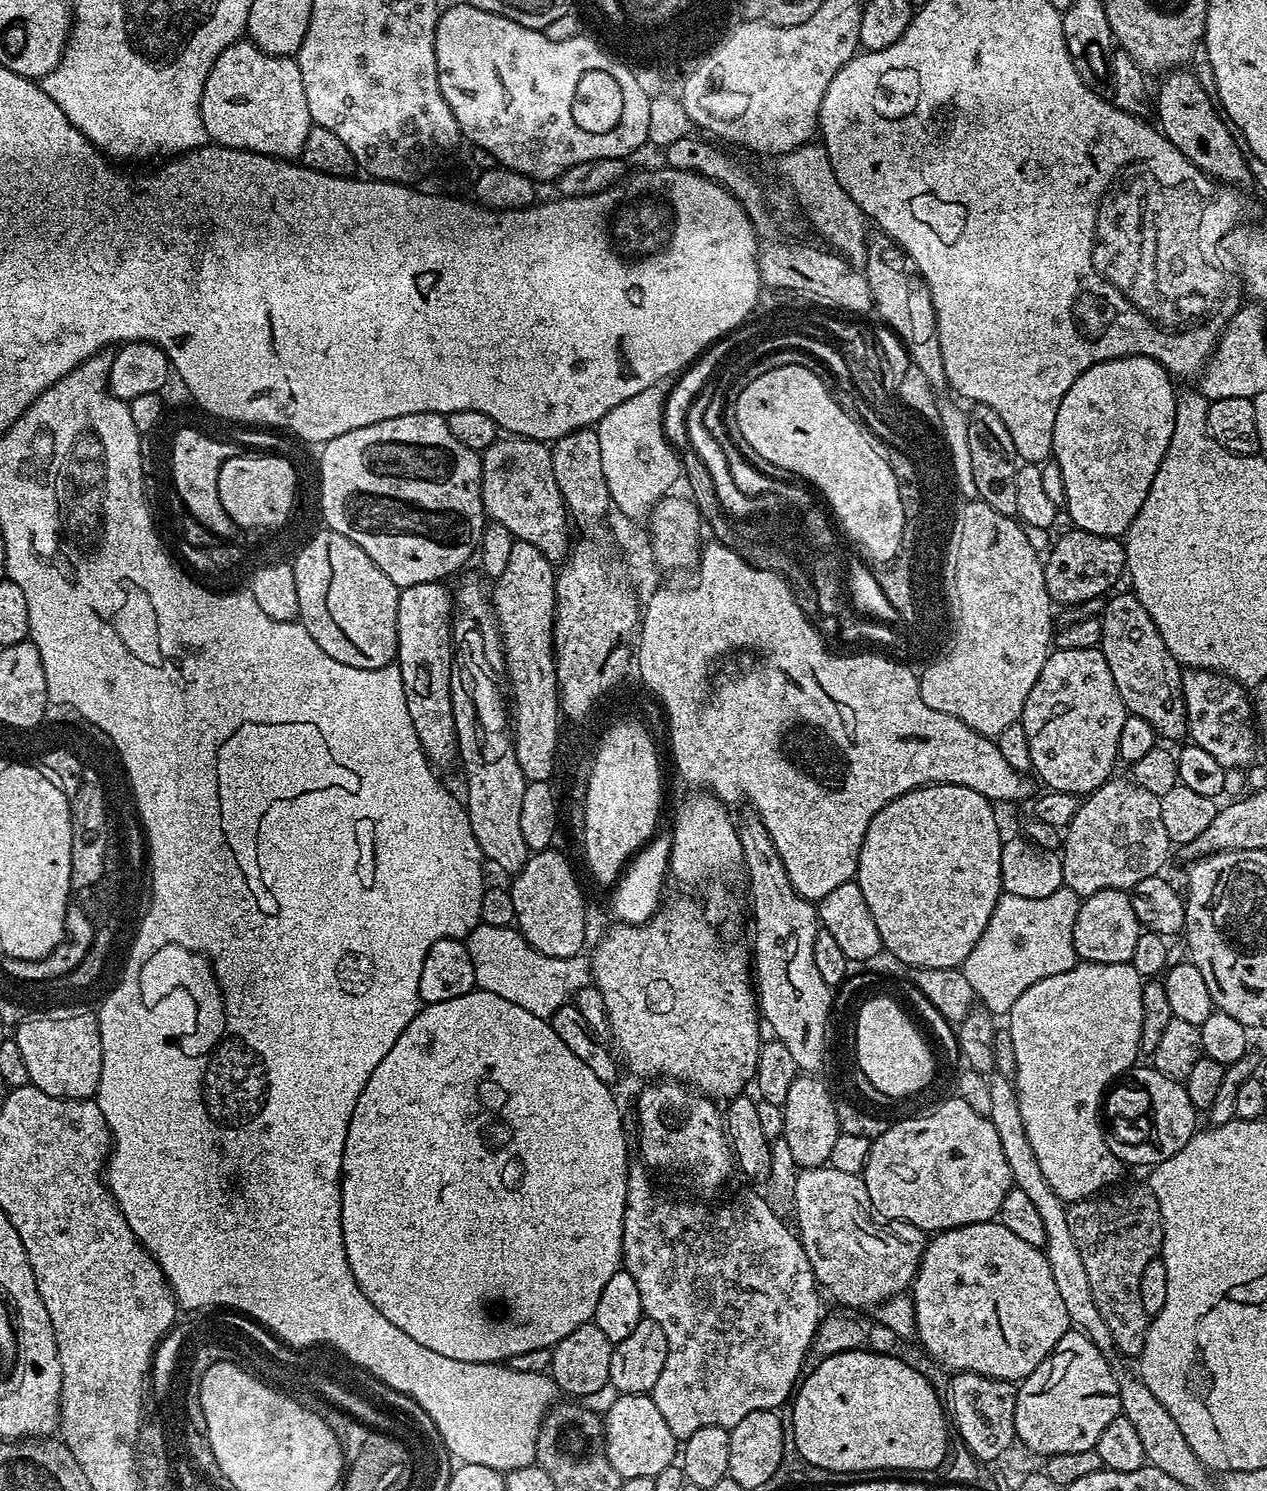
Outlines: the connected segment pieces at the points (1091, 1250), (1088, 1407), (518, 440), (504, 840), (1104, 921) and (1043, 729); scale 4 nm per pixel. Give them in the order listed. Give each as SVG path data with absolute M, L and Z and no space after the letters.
M1147 1183L1120 1187L1069 1203L1068 1225L1074 1230L1078 1254L1082 1254L1082 1262L1086 1265L1090 1291L1094 1294L1094 1302L1098 1302L1098 1314L1102 1314L1102 1322L1106 1322L1110 1334L1114 1334L1116 1351L1129 1358L1138 1358L1146 1346L1150 1323L1142 1306L1142 1270L1160 1256L1164 1231L1160 1207Z
M1070 1330L1054 1346L1052 1353L1031 1372L1027 1378L1019 1381L1016 1389L1016 1405L1014 1406L1014 1426L1016 1439L1025 1444L1040 1458L1054 1454L1078 1454L1078 1450L1095 1448L1098 1438L1102 1438L1102 1430L1114 1422L1120 1411L1120 1387L1106 1362L1106 1358L1079 1330Z
M511 434L497 438L480 458L480 493L484 515L491 523L506 527L516 540L538 546L548 560L560 562L567 557L570 513L554 480L552 450L547 443Z
M502 722L500 730L488 732L482 724L460 724L456 728L456 746L458 764L464 767L464 784L468 787L466 807L470 826L474 830L474 838L478 838L478 846L482 850L485 861L489 865L497 864L507 874L515 874L524 868L528 861L530 849L526 846L526 838L522 838L522 794L526 790L528 780L522 766L518 766L514 732L510 722Z
M1122 888L1098 890L1098 894L1083 897L1078 918L1074 922L1074 950L1081 961L1089 964L1127 964L1134 958L1134 946L1141 934L1138 914L1134 914L1131 895Z
M1099 647L1086 650L1070 650L1069 648L1056 648L1049 651L1046 662L1042 666L1042 674L1038 674L1038 682L1034 682L1034 690L1030 690L1030 698L1026 698L1026 706L1022 710L1018 723L1026 730L1026 739L1030 748L1031 771L1040 775L1044 788L1054 792L1068 792L1070 795L1083 798L1089 794L1099 793L1101 786L1113 775L1112 767L1118 764L1118 734L1122 734L1122 722L1126 722L1129 712L1124 708L1121 694L1114 684L1114 677L1106 664Z

